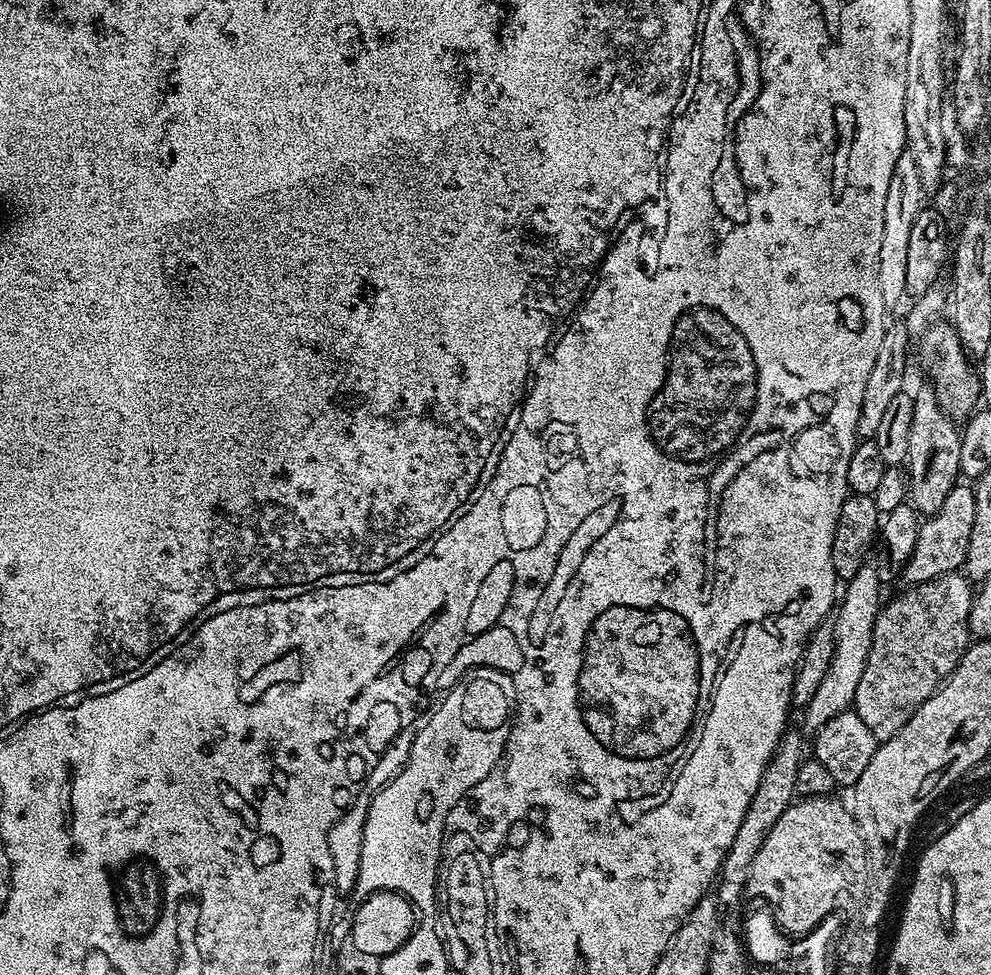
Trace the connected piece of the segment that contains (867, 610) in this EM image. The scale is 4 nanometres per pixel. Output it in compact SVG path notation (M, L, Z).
M866 562L850 578L842 588L838 607L834 612L836 622L836 649L830 662L830 670L826 670L826 678L818 686L814 698L810 698L807 708L803 709L804 724L810 730L820 729L838 714L849 711L853 707L858 681L862 678L862 670L866 670L866 658L870 658L870 646L874 638L874 622L882 607L880 600L882 585L878 578L875 563Z

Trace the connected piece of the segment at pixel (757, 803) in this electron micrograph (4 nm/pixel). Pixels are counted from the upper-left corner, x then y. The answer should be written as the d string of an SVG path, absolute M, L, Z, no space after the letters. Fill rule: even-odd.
M785 731L780 745L776 747L776 753L772 755L772 760L762 774L762 782L758 782L758 790L754 790L754 798L750 800L746 818L742 818L738 834L734 834L734 842L720 868L719 884L721 883L720 888L724 892L743 893L747 889L750 866L754 866L754 857L757 856L758 850L762 850L762 842L766 842L770 830L774 830L774 822L778 822L778 818L782 818L782 814L786 814L788 807L797 799L798 766L805 760L806 752L803 738L792 731Z

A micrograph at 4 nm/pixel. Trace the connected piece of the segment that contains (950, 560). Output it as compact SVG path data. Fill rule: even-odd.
M957 482L954 490L946 497L946 502L938 509L938 514L927 517L918 530L918 542L910 562L906 562L902 573L905 585L925 584L939 576L959 573L964 566L966 546L970 546L970 533L974 527L974 494L967 483Z

